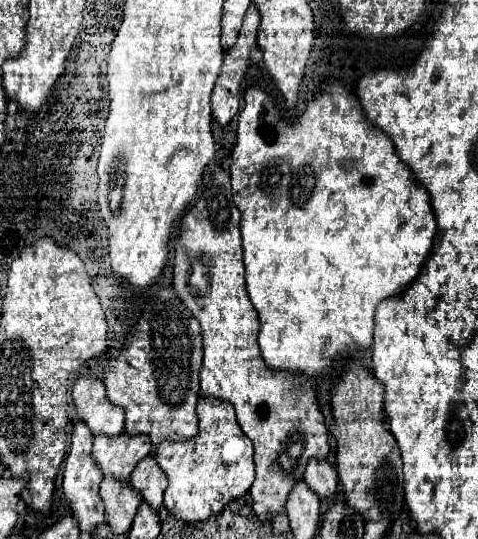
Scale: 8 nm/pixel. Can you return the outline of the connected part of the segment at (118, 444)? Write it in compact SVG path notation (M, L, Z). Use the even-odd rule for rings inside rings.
M121 431L117 437L97 435L93 441L93 459L103 475L115 475L121 479L129 479L135 465L149 453L151 443L145 435L131 437Z

